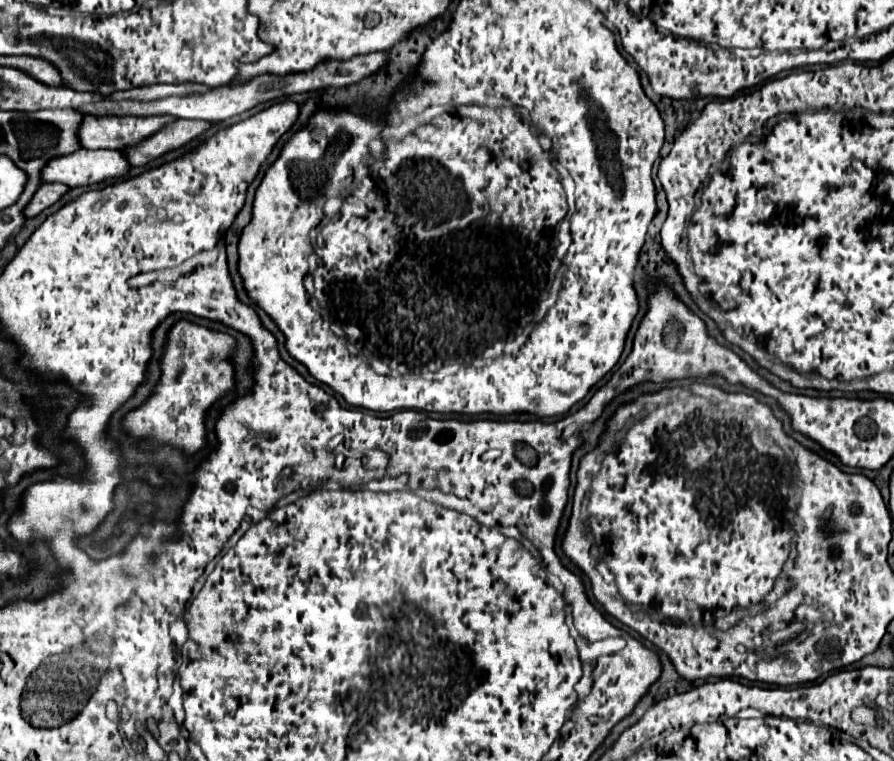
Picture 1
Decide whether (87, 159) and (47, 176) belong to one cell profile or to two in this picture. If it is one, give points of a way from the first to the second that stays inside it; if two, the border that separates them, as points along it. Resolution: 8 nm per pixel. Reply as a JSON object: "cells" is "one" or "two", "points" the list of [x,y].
{"cells":"one","points":[[65,165]]}

